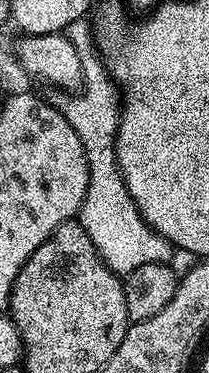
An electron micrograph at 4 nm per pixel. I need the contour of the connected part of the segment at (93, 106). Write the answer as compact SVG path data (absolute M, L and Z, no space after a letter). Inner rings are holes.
M88 17L75 20L69 25L67 36L71 44L75 44L75 52L79 52L85 80L79 92L57 92L52 95L51 101L61 111L67 124L79 132L79 140L83 140L83 148L87 152L89 184L79 215L81 227L87 236L91 236L91 244L95 244L101 259L119 276L135 272L135 268L143 268L143 264L172 263L175 247L168 238L159 236L146 224L145 215L139 212L137 200L131 196L129 183L123 180L117 163L117 129L123 99L97 48L94 23Z

